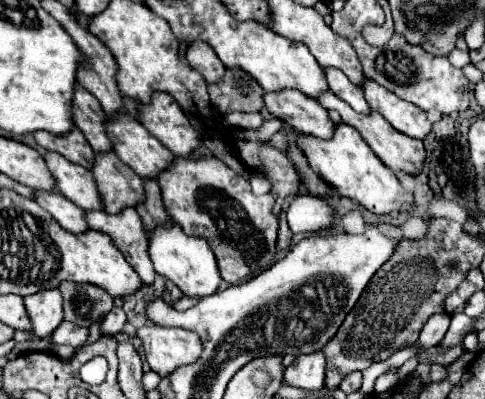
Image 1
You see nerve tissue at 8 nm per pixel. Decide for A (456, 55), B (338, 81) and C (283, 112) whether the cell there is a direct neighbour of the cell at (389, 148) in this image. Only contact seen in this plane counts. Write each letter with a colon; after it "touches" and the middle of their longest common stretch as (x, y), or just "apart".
A: apart
B: touches (348, 104)
C: touches (322, 105)

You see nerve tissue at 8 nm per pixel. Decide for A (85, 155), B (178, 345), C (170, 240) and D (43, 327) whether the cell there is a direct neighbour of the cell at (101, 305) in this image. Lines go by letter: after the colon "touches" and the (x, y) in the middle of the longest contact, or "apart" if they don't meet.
A: apart
B: apart
C: apart
D: touches (62, 303)

